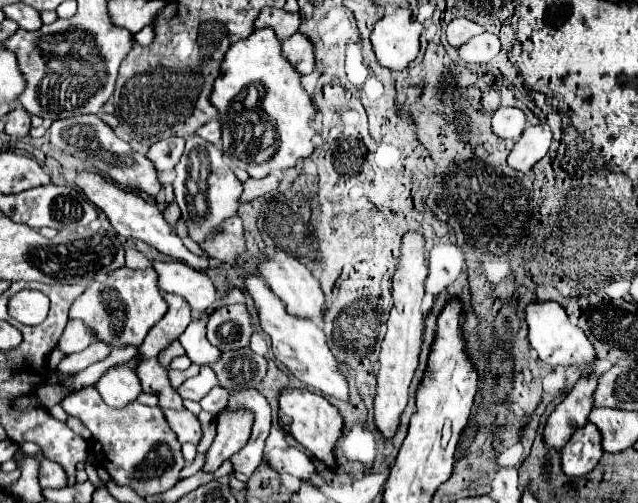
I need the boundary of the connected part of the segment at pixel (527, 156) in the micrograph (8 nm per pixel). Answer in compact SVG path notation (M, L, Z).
M526 125L520 141L514 145L508 165L522 173L528 173L546 153L552 141L552 131L548 125Z

